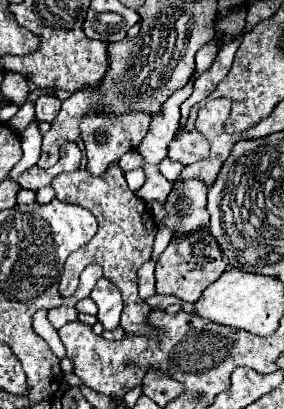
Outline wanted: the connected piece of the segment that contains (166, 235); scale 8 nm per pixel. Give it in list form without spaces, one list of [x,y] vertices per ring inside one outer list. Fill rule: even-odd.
[[[159,225],[155,236],[151,259],[156,262],[172,239],[173,231],[166,226]]]

